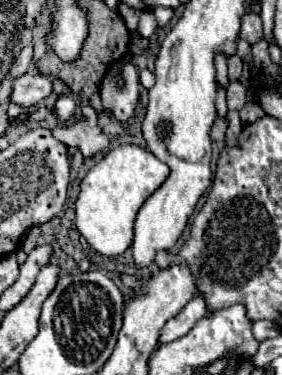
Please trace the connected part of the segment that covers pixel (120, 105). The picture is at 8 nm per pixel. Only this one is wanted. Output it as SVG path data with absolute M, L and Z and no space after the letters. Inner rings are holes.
M130 62L122 68L122 74L124 74L126 86L122 90L118 90L112 86L110 78L104 78L100 96L102 96L104 104L114 104L114 118L118 122L128 122L134 116L134 110L136 110L136 104L140 98L138 96L140 82L138 82L138 72Z

